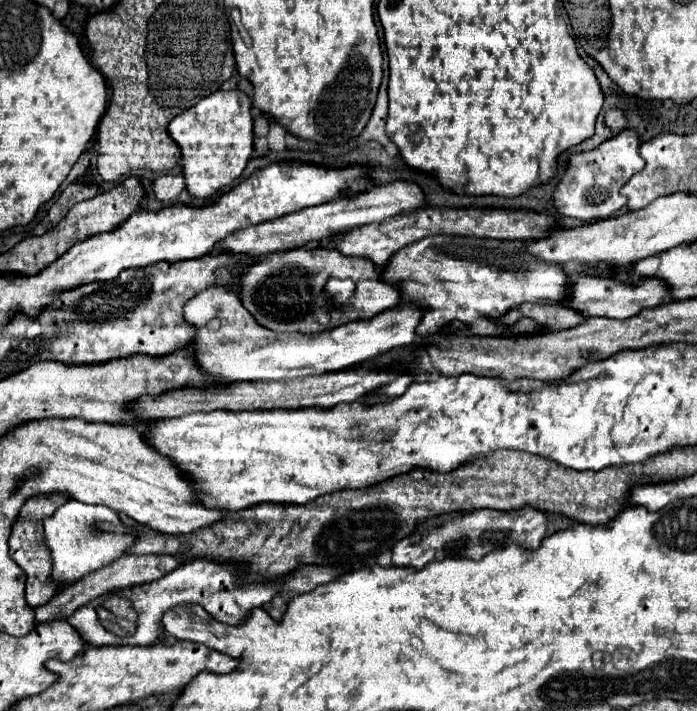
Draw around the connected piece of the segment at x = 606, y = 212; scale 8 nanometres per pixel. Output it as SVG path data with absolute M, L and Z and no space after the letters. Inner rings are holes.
M632 129L620 131L616 137L604 141L592 151L578 153L570 159L566 175L556 187L556 209L564 217L576 217L582 221L612 217L626 205L626 197L620 195L620 187L644 167L644 159L638 153L640 139Z

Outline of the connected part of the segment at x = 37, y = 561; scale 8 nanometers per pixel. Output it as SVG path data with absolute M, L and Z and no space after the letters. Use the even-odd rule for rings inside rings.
M48 493L48 495L36 495L30 497L24 507L18 513L16 523L12 525L12 535L10 535L10 557L26 571L26 601L30 607L38 607L40 603L48 601L54 597L56 585L52 583L52 559L50 551L44 543L44 527L42 519L52 515L60 505L70 501L72 497L66 493Z

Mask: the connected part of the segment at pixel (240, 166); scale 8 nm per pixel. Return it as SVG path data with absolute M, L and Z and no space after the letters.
M214 91L198 105L176 115L168 133L182 151L182 177L186 189L196 199L210 199L222 187L238 179L252 157L252 101L242 91Z

